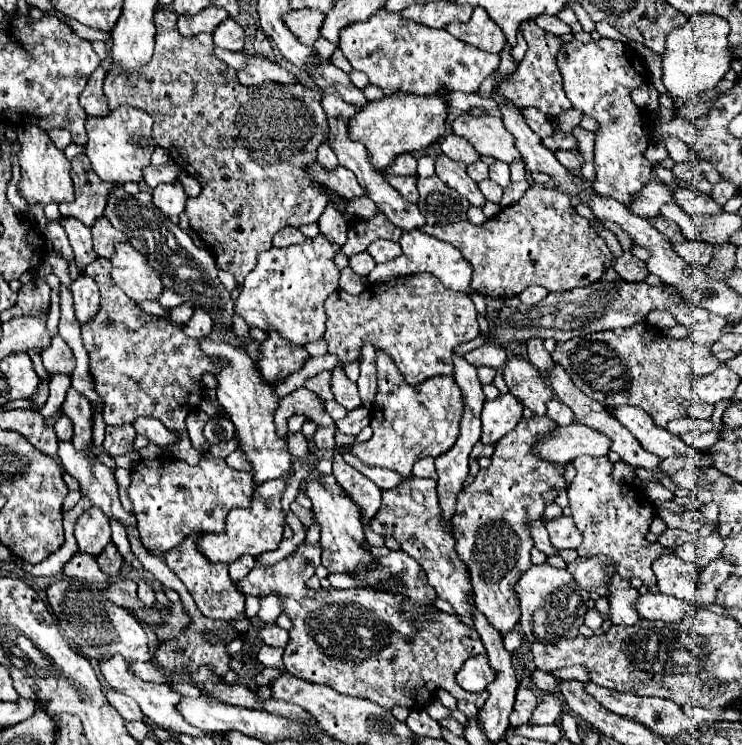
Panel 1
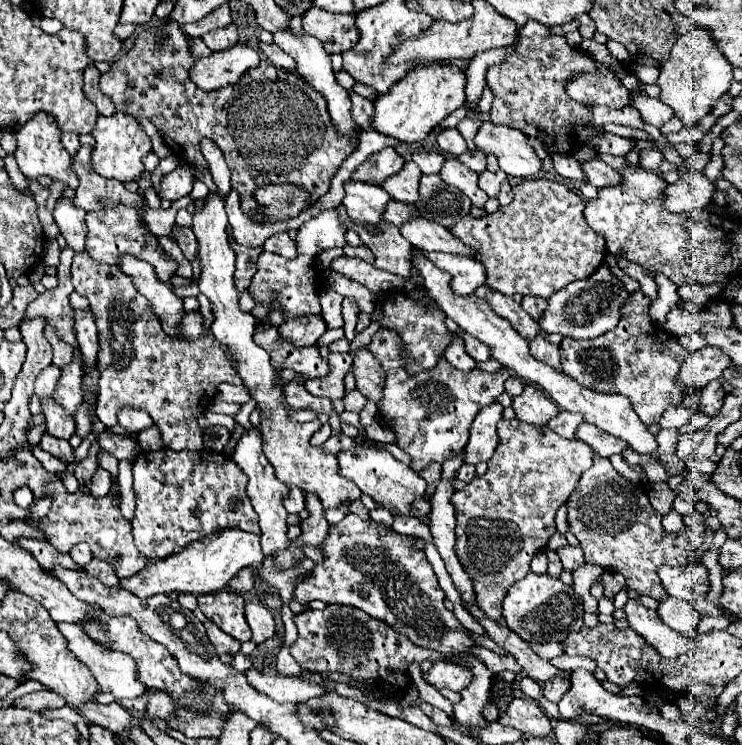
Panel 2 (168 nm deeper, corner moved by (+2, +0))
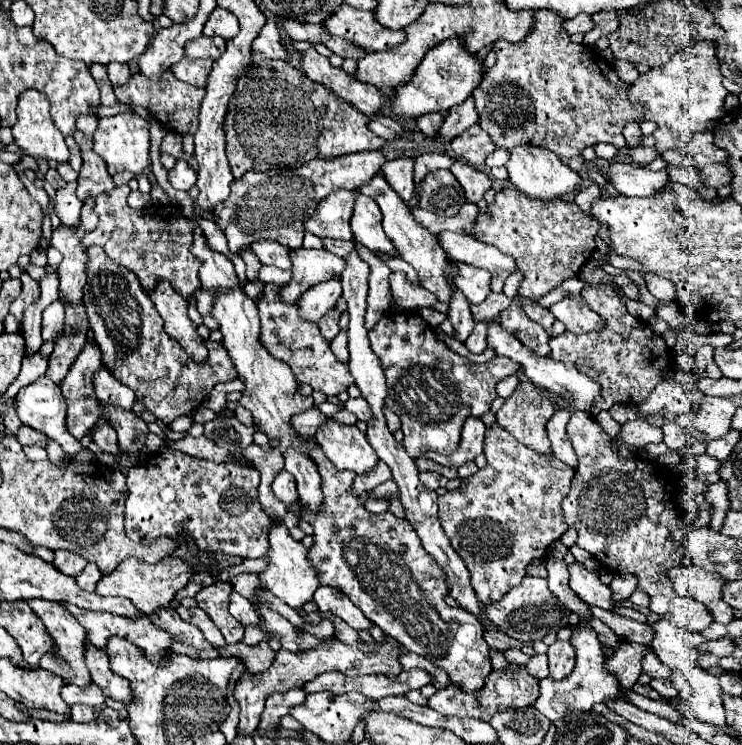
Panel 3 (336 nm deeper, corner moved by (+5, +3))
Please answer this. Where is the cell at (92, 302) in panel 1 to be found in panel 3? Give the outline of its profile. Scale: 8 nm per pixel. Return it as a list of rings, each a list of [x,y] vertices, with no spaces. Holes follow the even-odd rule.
[[[86,339],[86,347],[60,385],[68,403],[66,425],[76,439],[82,439],[100,417],[98,397],[94,395],[94,371],[98,371],[98,367],[102,367],[100,349],[92,339]]]

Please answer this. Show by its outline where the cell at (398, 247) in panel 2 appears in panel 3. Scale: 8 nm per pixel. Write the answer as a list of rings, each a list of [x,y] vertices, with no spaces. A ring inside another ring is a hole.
[[[394,271],[390,275],[390,287],[392,287],[394,303],[400,305],[402,309],[428,307],[428,305],[436,303],[436,297],[430,291],[426,291],[422,285],[410,283],[404,271]]]

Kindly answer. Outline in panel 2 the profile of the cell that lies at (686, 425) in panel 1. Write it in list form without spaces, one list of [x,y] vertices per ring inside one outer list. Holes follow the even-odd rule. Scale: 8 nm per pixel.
[[[679,404],[679,406],[673,406],[673,408],[665,410],[663,416],[661,416],[661,420],[659,420],[659,424],[661,424],[661,428],[677,428],[677,430],[679,430],[679,428],[685,426],[693,416],[695,416],[695,410],[687,408],[685,404]]]

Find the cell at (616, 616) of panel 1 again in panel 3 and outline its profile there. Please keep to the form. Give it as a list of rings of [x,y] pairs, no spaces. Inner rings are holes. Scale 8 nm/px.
[[[660,619],[650,627],[654,629],[654,639],[652,639],[650,647],[654,649],[656,657],[666,667],[670,667],[670,671],[672,671],[670,681],[678,689],[678,697],[690,706],[698,721],[704,721],[704,723],[710,723],[716,727],[726,727],[726,717],[722,711],[722,689],[720,689],[718,677],[712,673],[702,673],[702,669],[698,665],[696,647],[690,645],[688,633],[682,631],[680,627],[674,627],[674,623],[670,623],[668,619]]]

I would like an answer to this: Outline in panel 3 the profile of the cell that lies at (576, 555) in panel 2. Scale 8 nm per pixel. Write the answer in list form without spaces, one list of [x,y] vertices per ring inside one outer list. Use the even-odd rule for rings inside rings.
[[[574,561],[568,565],[570,571],[570,589],[586,603],[590,605],[598,605],[602,609],[612,609],[612,591],[598,579],[596,573],[588,571],[582,563]]]

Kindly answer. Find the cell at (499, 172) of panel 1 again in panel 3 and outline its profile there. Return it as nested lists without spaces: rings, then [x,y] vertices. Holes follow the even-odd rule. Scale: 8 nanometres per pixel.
[[[494,149],[488,157],[486,157],[486,165],[488,167],[502,167],[508,161],[508,151],[506,149]]]

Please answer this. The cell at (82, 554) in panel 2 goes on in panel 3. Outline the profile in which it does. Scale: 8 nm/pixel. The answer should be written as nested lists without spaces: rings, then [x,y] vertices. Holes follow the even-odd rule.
[[[54,551],[54,567],[64,575],[76,577],[86,567],[86,563],[88,561],[82,559],[82,555],[74,555],[72,551]]]

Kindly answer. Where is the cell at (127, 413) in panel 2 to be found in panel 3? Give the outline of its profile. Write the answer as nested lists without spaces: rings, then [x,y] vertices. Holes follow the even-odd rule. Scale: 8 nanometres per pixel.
[[[100,369],[96,373],[94,387],[100,403],[114,403],[114,407],[126,407],[126,411],[132,411],[132,405],[136,403],[134,391],[116,381],[112,373],[108,373],[108,369]]]

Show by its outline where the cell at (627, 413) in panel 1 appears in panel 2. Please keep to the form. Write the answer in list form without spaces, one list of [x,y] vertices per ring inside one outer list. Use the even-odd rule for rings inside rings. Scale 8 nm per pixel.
[[[421,252],[417,254],[411,254],[411,264],[413,268],[421,274],[423,278],[423,286],[427,288],[429,296],[437,302],[437,306],[453,320],[459,324],[461,330],[465,330],[467,334],[471,334],[473,338],[477,338],[479,342],[487,344],[491,348],[491,356],[495,360],[499,360],[505,368],[513,370],[521,380],[525,382],[531,382],[535,386],[539,386],[541,390],[545,390],[551,400],[561,406],[563,410],[567,412],[581,412],[585,416],[585,422],[591,422],[595,426],[599,426],[601,430],[629,442],[629,446],[639,452],[639,454],[655,454],[657,452],[657,440],[653,434],[649,434],[647,426],[637,418],[635,410],[629,406],[629,400],[621,394],[603,394],[603,392],[595,392],[591,388],[585,388],[581,386],[577,380],[573,380],[571,376],[567,376],[565,372],[561,370],[555,370],[543,362],[539,362],[537,358],[533,358],[529,354],[529,346],[525,342],[525,338],[505,320],[501,318],[499,314],[495,314],[491,310],[491,306],[487,302],[483,302],[481,298],[477,296],[469,296],[469,298],[463,298],[463,296],[457,296],[453,294],[451,290],[451,276],[437,268],[429,258],[425,258]]]

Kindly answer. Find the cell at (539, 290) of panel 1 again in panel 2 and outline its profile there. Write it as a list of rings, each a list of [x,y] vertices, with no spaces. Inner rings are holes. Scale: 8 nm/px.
[[[525,296],[523,302],[521,302],[523,310],[533,318],[533,320],[541,320],[543,318],[543,312],[547,308],[547,300],[543,298],[533,298],[533,296]]]

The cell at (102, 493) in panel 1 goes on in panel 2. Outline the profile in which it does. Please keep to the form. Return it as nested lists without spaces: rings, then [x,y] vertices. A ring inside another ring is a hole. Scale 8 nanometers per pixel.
[[[43,434],[41,442],[39,442],[39,448],[43,448],[45,452],[49,452],[53,456],[63,458],[67,464],[73,462],[73,448],[67,440],[59,440],[59,438],[53,438],[49,434]]]

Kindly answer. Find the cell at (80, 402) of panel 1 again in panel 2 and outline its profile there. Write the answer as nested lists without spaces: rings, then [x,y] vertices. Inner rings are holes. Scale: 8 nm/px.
[[[77,350],[73,352],[71,364],[61,368],[61,378],[53,392],[53,398],[57,398],[61,406],[71,410],[71,414],[81,404],[81,354]]]

